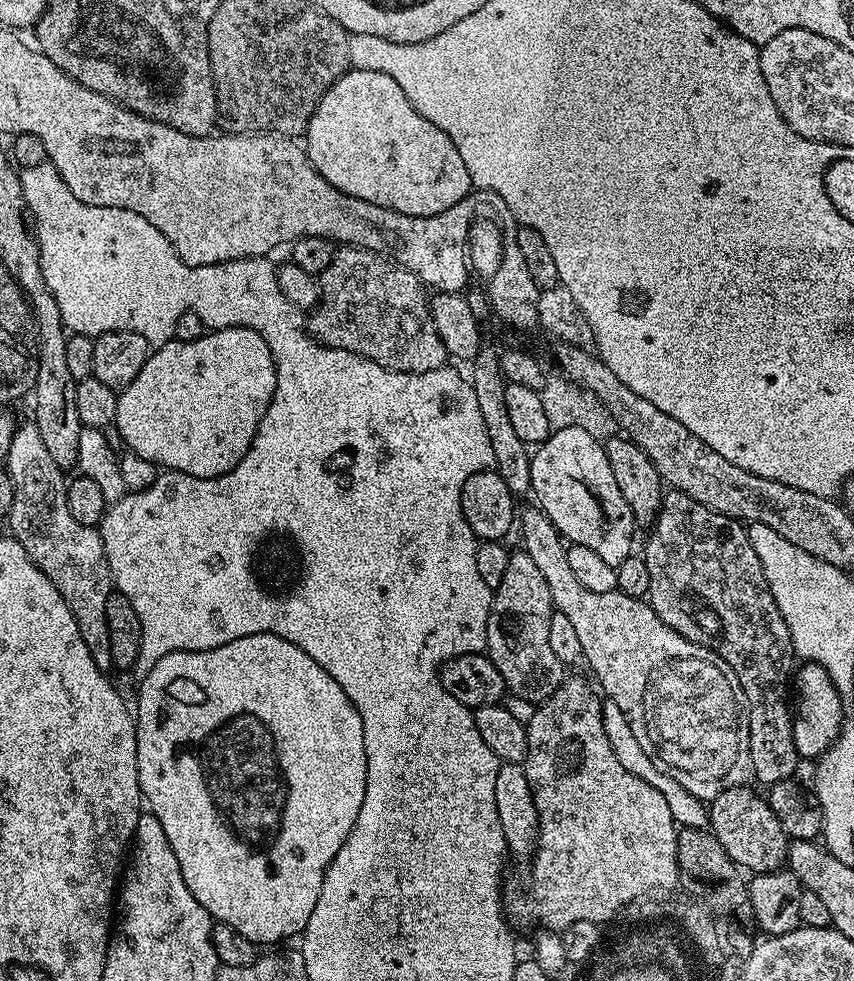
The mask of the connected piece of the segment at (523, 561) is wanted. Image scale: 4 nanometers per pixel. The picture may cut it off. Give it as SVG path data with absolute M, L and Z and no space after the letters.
M522 550L512 552L506 575L492 593L492 610L488 614L486 654L498 666L504 687L520 700L531 706L539 706L549 700L566 679L565 665L558 662L554 649L550 647L550 618L553 614L550 586L542 578L530 554Z

